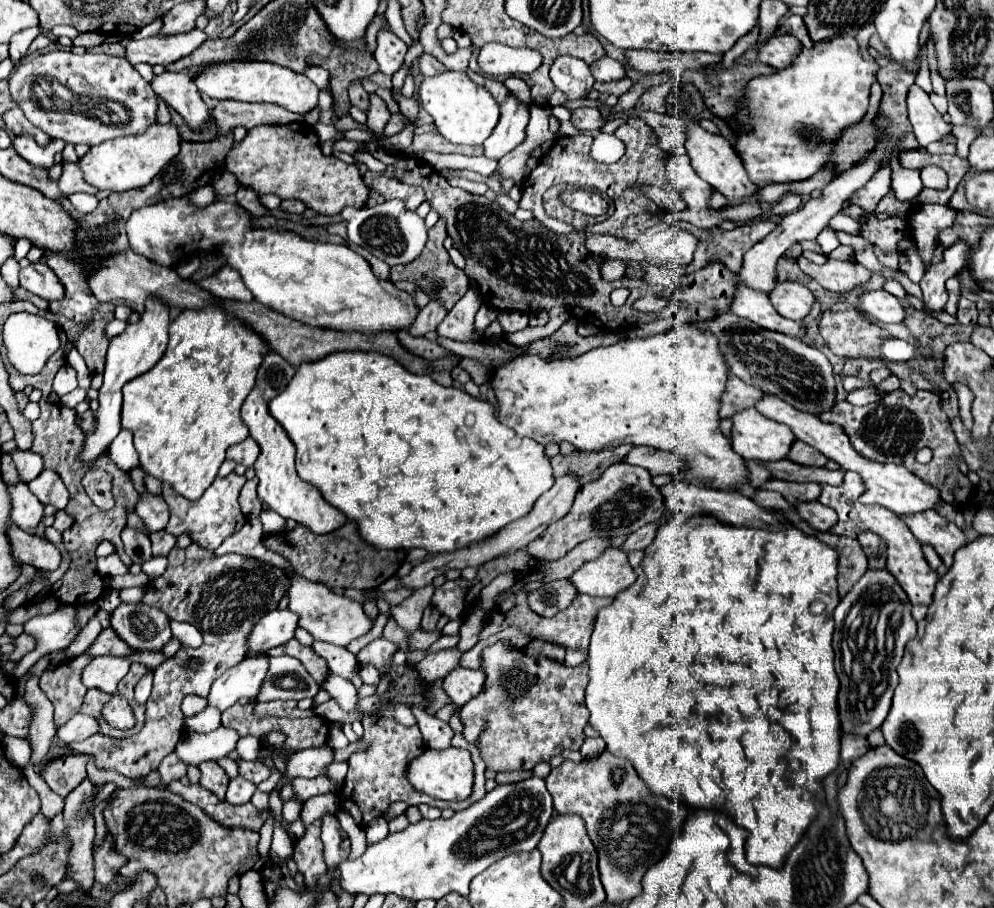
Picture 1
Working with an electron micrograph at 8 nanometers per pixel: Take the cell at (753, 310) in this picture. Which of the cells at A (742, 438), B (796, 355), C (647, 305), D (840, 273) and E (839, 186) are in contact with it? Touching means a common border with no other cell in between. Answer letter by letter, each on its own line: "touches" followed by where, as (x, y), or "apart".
A: apart
B: touches (763, 327)
C: apart
D: apart
E: touches (753, 289)

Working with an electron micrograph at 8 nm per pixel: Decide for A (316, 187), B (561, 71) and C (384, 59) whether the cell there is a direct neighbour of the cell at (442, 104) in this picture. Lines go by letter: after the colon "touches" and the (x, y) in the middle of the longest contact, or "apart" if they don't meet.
A: apart
B: apart
C: apart

